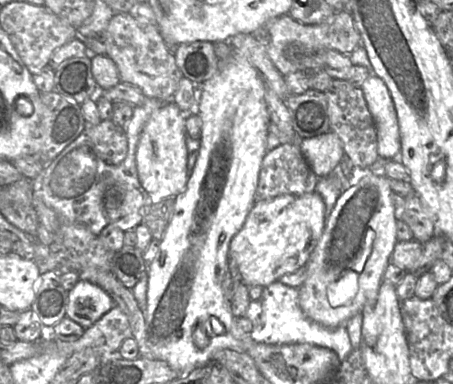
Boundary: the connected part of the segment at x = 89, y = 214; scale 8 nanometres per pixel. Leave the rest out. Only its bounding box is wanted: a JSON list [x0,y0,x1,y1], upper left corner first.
[40,98,173,236]

